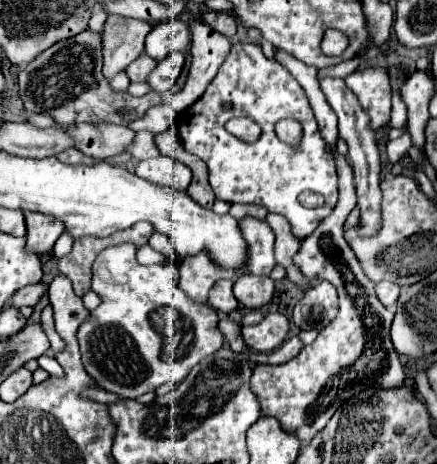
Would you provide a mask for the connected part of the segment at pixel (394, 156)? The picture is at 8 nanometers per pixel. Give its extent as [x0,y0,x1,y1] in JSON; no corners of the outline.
[386,131,412,163]

